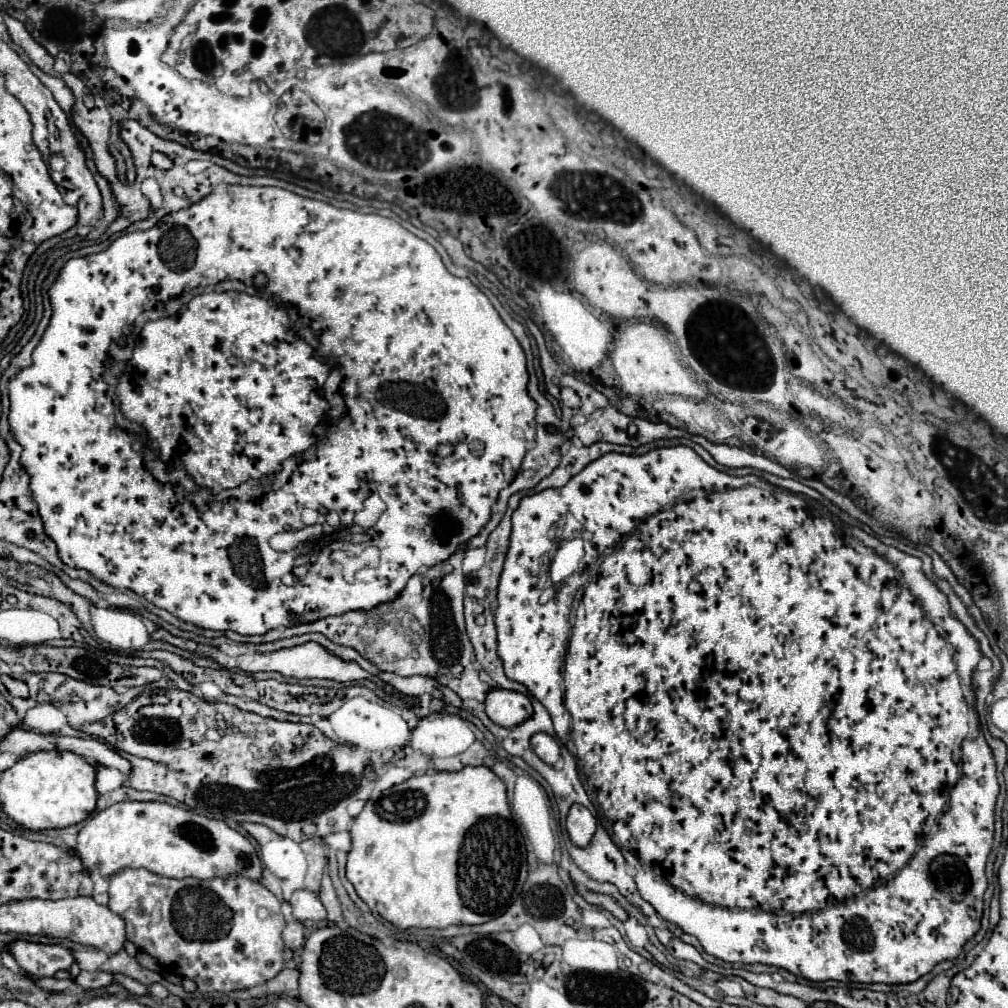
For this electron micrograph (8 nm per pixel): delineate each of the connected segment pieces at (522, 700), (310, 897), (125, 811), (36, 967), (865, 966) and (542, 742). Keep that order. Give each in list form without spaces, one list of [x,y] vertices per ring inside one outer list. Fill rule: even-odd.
[[[492,690],[486,698],[488,718],[502,728],[516,728],[532,716],[532,704],[528,696],[510,690]]]
[[[296,890],[290,898],[290,908],[296,920],[304,922],[304,920],[324,920],[326,918],[326,910],[322,906],[322,902],[318,900],[318,896],[310,890]]]
[[[116,802],[102,812],[92,814],[84,828],[78,832],[74,852],[82,860],[86,872],[96,868],[102,876],[114,876],[124,868],[146,868],[164,878],[200,878],[210,880],[222,874],[242,874],[250,880],[258,880],[262,876],[262,864],[256,848],[250,840],[246,840],[240,832],[232,830],[222,820],[212,820],[178,806],[162,804],[162,802]]]
[[[18,940],[10,946],[16,962],[34,978],[54,976],[58,970],[70,970],[74,964],[74,956],[64,946],[48,946]]]
[[[674,446],[674,448],[656,448],[650,450],[648,454],[642,456],[626,456],[626,454],[604,454],[602,458],[594,460],[590,466],[586,466],[580,474],[576,474],[574,478],[570,478],[570,482],[562,488],[548,488],[542,490],[538,494],[526,496],[522,498],[520,506],[516,508],[516,512],[512,514],[512,536],[510,536],[510,550],[506,554],[506,562],[504,562],[504,570],[500,576],[500,586],[498,586],[498,608],[496,608],[496,628],[498,628],[498,656],[504,662],[504,670],[506,676],[510,680],[516,680],[520,684],[524,684],[528,688],[528,692],[540,700],[544,704],[544,708],[548,710],[548,714],[552,716],[554,722],[554,732],[557,738],[562,738],[562,742],[566,744],[566,748],[570,752],[578,754],[578,764],[582,766],[584,778],[586,778],[586,790],[590,800],[594,802],[594,806],[600,810],[600,814],[610,822],[612,826],[612,834],[616,840],[616,846],[624,852],[624,858],[630,866],[636,868],[636,884],[638,884],[638,892],[642,894],[642,898],[646,902],[650,902],[656,912],[676,924],[682,932],[692,934],[700,940],[702,948],[716,956],[722,958],[724,962],[740,962],[740,964],[768,964],[768,966],[776,966],[776,968],[784,968],[788,972],[792,972],[794,976],[802,976],[810,982],[826,982],[826,980],[838,980],[838,982],[860,982],[860,984],[874,984],[874,982],[882,982],[882,984],[910,984],[914,980],[918,980],[920,976],[928,974],[936,964],[940,964],[942,960],[952,960],[962,952],[962,946],[978,932],[980,928],[980,916],[982,916],[982,896],[986,890],[986,876],[984,876],[984,866],[992,848],[992,836],[994,836],[994,804],[998,798],[998,780],[996,780],[996,764],[992,758],[992,750],[990,746],[984,742],[984,738],[979,735],[979,721],[977,713],[974,709],[976,702],[975,692],[972,686],[972,670],[976,668],[978,660],[982,658],[982,652],[978,648],[978,642],[968,634],[968,630],[962,626],[960,620],[956,620],[950,614],[948,608],[948,600],[946,596],[924,576],[922,572],[922,562],[916,556],[908,556],[892,546],[884,546],[882,542],[873,535],[865,533],[858,527],[850,527],[847,531],[850,535],[850,540],[838,536],[838,530],[834,528],[830,518],[822,518],[822,516],[810,516],[806,510],[806,504],[802,500],[802,496],[786,492],[782,488],[770,486],[766,480],[758,478],[758,476],[728,476],[726,472],[718,472],[712,466],[708,466],[692,448],[688,446]],[[690,490],[724,490],[724,492],[706,492],[700,494],[688,502],[678,504],[680,500],[684,500],[684,496]],[[572,512],[574,518],[582,524],[582,530],[576,532],[573,538],[582,538],[582,548],[584,548],[585,539],[594,539],[599,551],[596,552],[596,558],[606,551],[606,548],[614,548],[600,564],[598,568],[598,576],[596,580],[592,580],[586,590],[584,596],[580,600],[580,606],[576,610],[576,620],[574,626],[570,626],[570,608],[566,606],[566,602],[562,602],[562,598],[552,596],[546,604],[540,604],[538,598],[542,594],[542,590],[536,586],[540,576],[546,572],[546,566],[542,560],[544,556],[552,550],[554,540],[546,538],[548,530],[552,524],[562,526],[564,516]]]
[[[534,734],[532,748],[534,748],[536,756],[548,766],[554,766],[560,760],[560,748],[558,748],[556,740],[548,734]]]

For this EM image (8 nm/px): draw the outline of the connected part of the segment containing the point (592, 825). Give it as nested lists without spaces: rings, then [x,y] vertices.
[[[574,804],[568,812],[568,820],[566,820],[566,830],[570,834],[570,840],[574,846],[578,848],[586,848],[596,832],[596,820],[590,814],[588,808]]]

